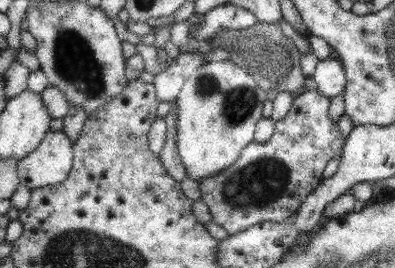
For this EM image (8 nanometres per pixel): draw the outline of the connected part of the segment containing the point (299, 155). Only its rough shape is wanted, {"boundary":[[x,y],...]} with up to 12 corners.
{"boundary":[[304,90],[265,144],[199,179],[228,234],[298,214],[346,140]]}

